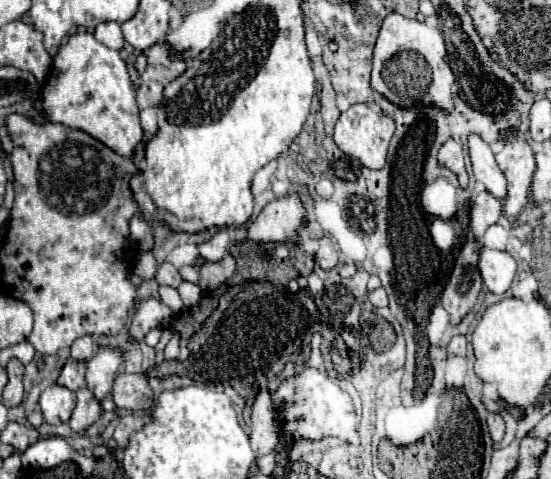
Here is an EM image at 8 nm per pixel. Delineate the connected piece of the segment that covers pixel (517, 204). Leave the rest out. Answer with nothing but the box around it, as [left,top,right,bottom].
[495,132,535,220]

